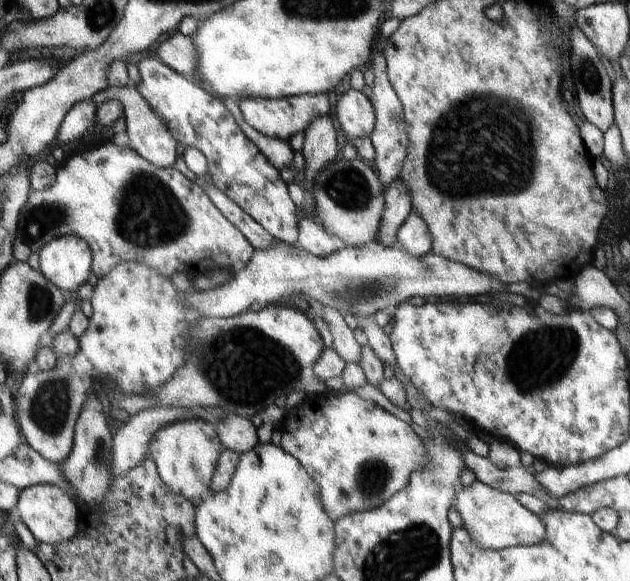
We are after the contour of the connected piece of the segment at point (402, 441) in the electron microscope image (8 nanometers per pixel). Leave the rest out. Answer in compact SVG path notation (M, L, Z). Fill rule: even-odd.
M329 390L325 394L307 396L286 414L278 429L281 432L279 446L294 456L312 478L312 482L316 482L324 512L333 522L344 514L378 508L408 485L412 472L422 470L428 464L422 439L408 423L386 412L373 401L360 398L354 391L340 394Z

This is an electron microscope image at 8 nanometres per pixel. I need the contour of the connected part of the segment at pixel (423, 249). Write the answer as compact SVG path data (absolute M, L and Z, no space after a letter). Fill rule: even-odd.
M411 211L397 233L397 245L414 258L424 257L431 251L431 238L426 222Z

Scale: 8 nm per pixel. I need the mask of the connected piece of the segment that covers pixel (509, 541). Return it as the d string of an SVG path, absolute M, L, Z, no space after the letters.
M476 480L472 486L458 487L454 508L462 518L462 528L480 544L480 548L497 552L514 546L535 546L544 542L546 528L536 514L527 510L510 494Z

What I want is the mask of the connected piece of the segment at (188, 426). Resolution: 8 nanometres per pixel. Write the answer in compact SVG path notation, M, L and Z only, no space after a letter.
M187 419L156 430L156 434L150 438L147 456L154 462L160 479L169 490L174 490L176 494L182 494L188 501L195 503L209 493L208 484L216 470L220 450L223 449L212 423Z

